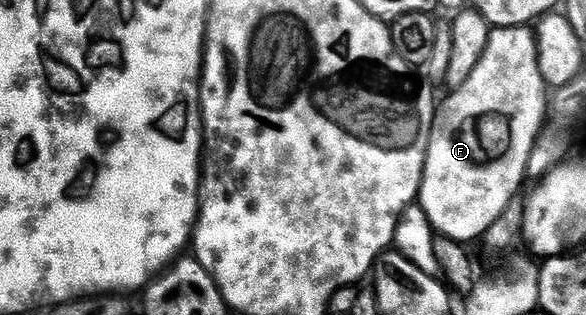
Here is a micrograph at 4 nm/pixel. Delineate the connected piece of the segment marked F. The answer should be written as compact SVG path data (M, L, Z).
M529 26L490 29L483 60L467 76L467 84L446 95L445 103L436 107L433 116L419 205L427 212L438 235L469 244L472 238L480 239L492 226L498 225L497 217L508 208L521 181L526 181L528 158L538 145L541 124L547 120L547 87L539 68L536 33Z

